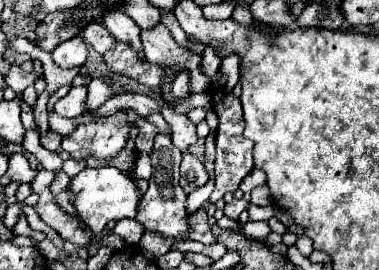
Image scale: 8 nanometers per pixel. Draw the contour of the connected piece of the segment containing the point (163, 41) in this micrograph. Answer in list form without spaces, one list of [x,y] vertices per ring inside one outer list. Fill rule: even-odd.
[[[157,25],[151,31],[141,31],[141,43],[149,63],[155,63],[163,69],[179,65],[181,71],[191,75],[191,95],[209,89],[209,77],[205,77],[199,69],[201,55],[185,51],[181,45],[177,45],[165,25]]]

